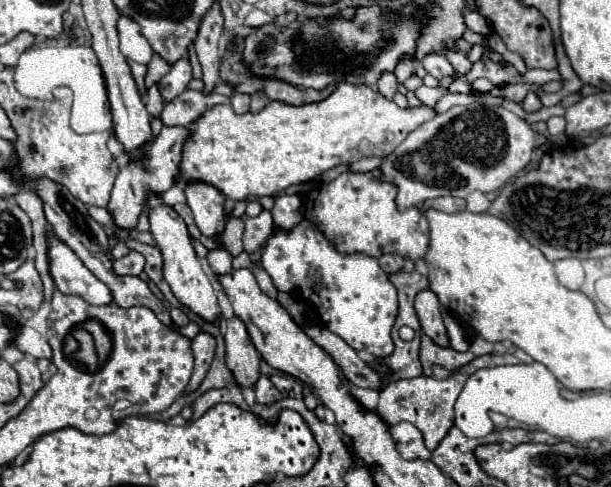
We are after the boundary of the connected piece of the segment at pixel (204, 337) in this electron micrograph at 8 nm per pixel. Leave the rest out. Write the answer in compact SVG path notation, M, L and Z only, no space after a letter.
M199 333L193 341L191 341L191 349L195 353L195 369L191 375L191 381L187 385L187 393L195 391L199 387L199 383L203 381L203 377L209 371L209 365L215 357L215 337L209 333Z

